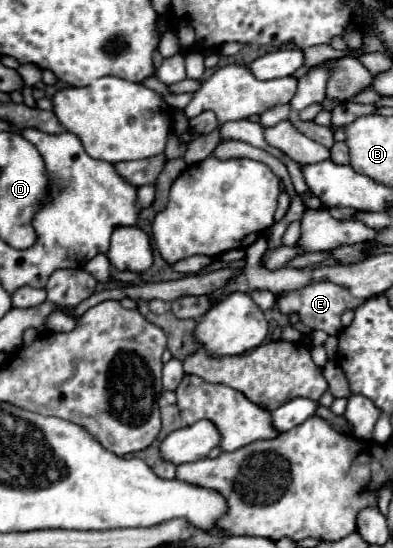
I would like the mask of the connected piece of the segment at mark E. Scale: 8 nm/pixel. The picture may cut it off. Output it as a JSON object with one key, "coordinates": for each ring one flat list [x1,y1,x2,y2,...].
{"coordinates":[[315,282,297,292,277,296,277,306,283,314,297,312,305,326,327,334,339,334,341,314,347,308,357,308,361,302,333,282]]}

